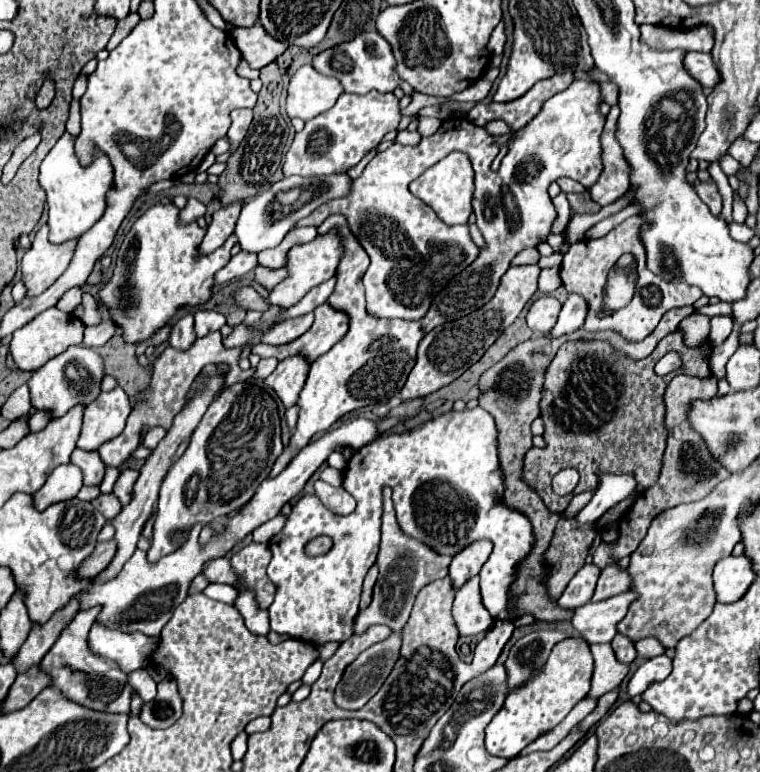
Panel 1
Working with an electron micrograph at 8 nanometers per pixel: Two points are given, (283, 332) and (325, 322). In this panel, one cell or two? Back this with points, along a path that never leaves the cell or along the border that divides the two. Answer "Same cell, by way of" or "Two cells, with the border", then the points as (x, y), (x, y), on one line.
Two cells, with the border (262, 342), (270, 345), (283, 345), (294, 341), (294, 339), (303, 335), (314, 324), (314, 312)

